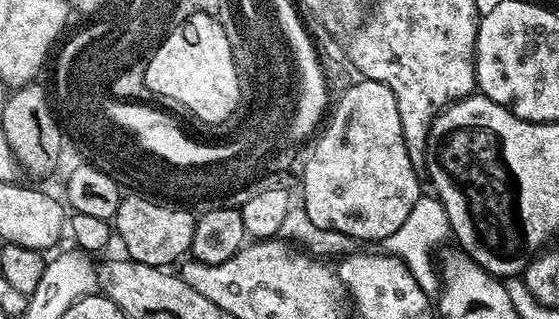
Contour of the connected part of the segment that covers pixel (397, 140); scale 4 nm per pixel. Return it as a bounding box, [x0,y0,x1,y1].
[304,78,422,242]

